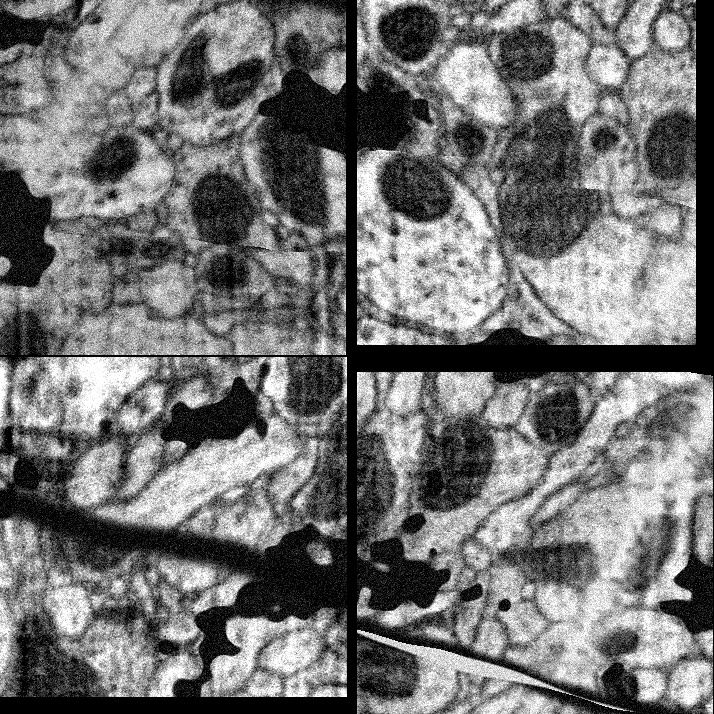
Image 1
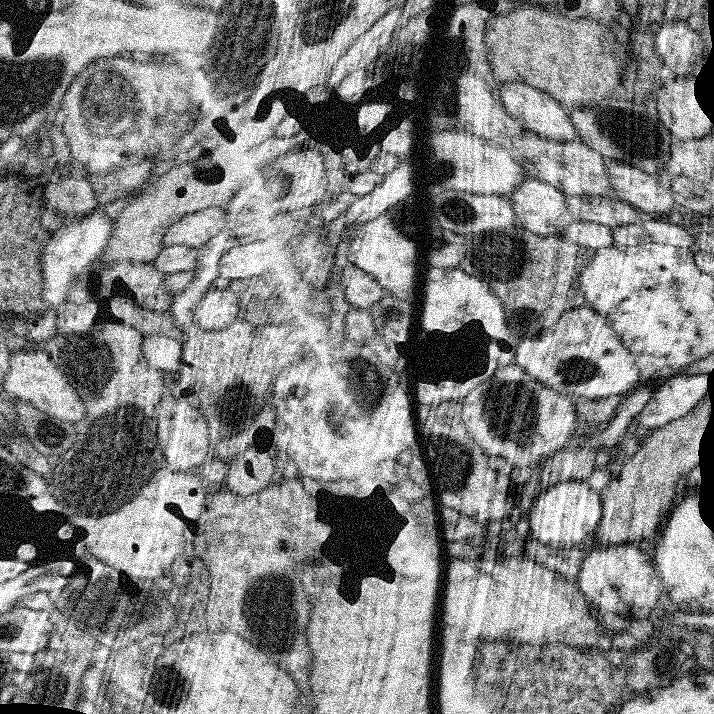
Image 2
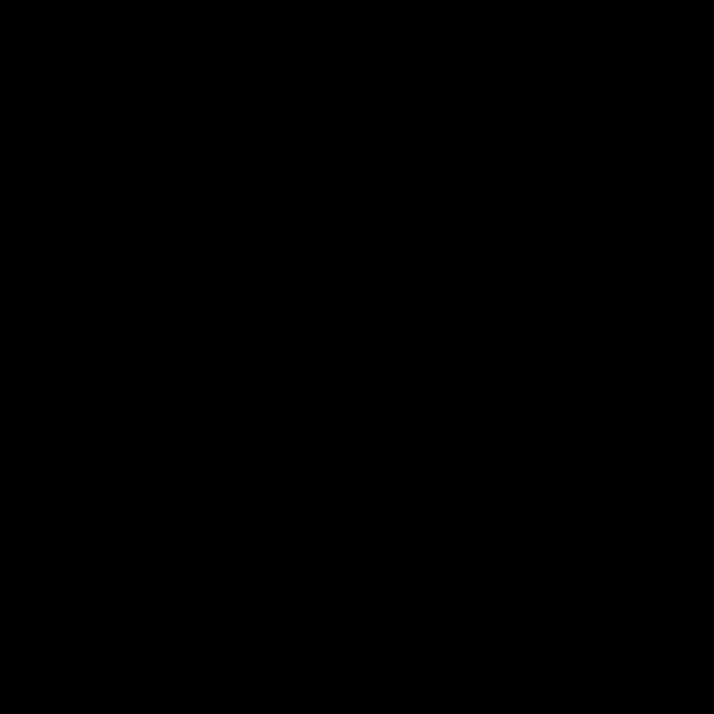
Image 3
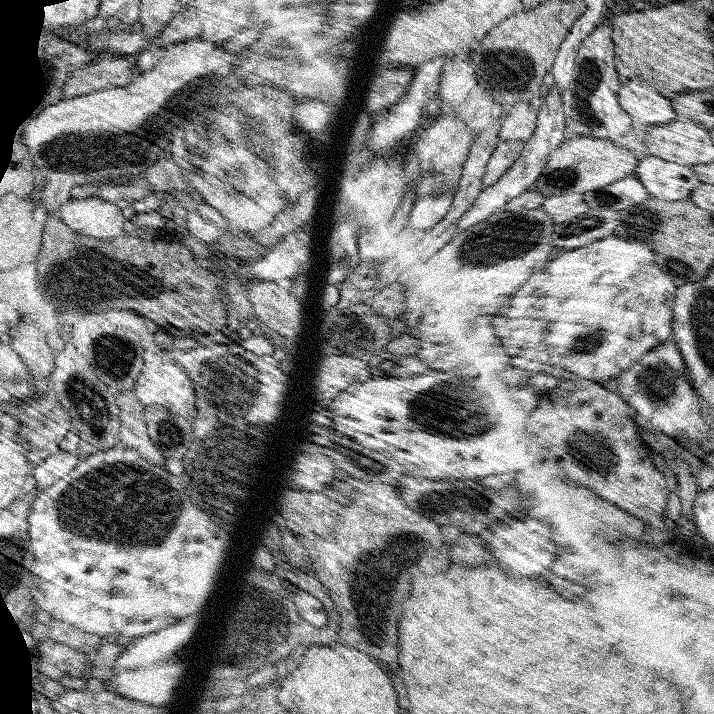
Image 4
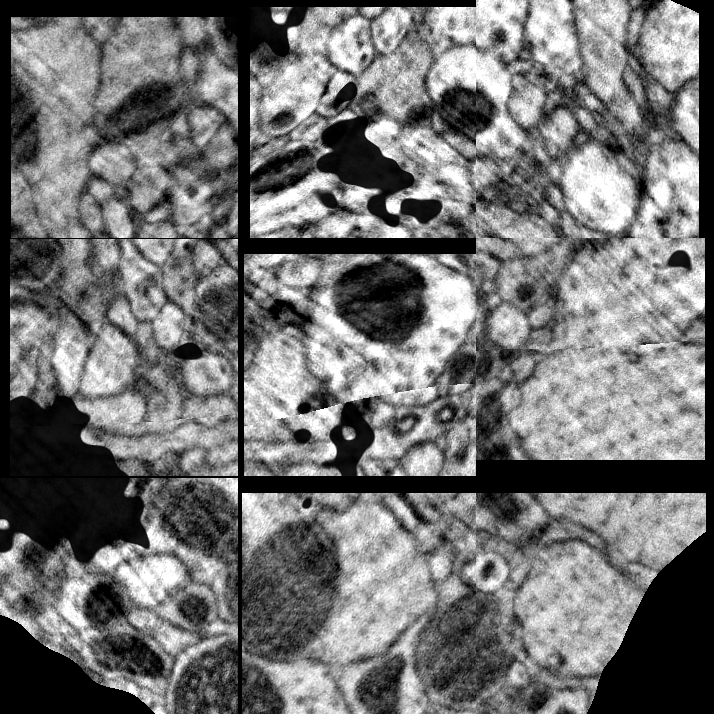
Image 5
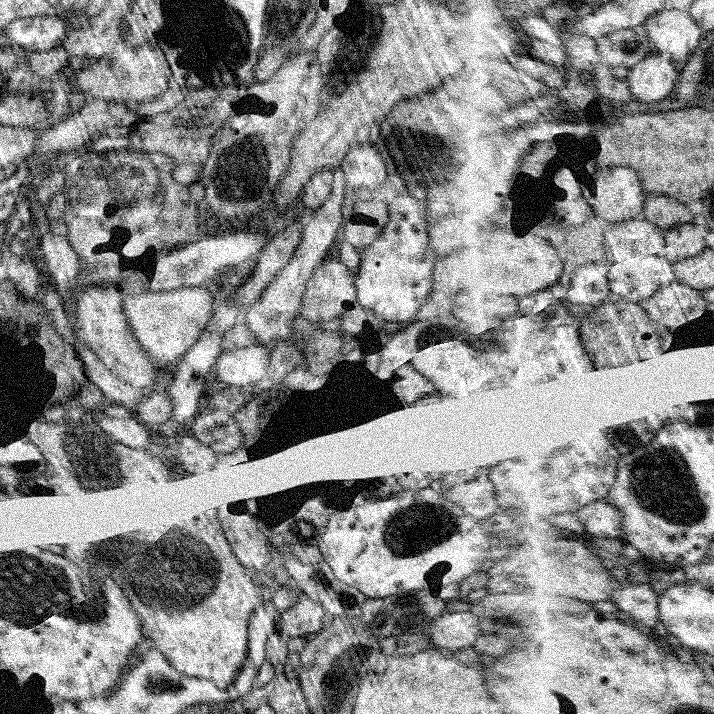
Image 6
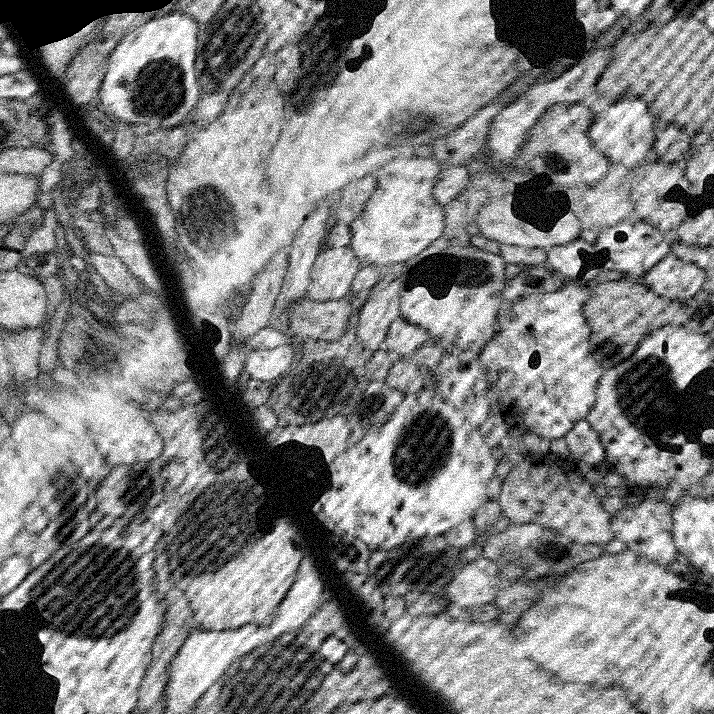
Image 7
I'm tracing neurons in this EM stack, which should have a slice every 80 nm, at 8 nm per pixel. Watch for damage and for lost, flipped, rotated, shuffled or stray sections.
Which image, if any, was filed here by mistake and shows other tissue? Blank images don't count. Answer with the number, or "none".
none

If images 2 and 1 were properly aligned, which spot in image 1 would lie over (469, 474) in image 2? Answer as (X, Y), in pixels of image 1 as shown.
(247, 223)

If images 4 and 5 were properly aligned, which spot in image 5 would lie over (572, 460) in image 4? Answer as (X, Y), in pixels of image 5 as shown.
(498, 244)

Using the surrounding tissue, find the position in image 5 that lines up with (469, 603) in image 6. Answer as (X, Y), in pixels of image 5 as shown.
(493, 295)

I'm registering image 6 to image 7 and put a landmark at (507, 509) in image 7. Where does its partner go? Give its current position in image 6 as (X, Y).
(498, 580)

